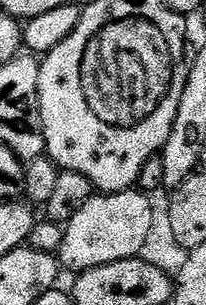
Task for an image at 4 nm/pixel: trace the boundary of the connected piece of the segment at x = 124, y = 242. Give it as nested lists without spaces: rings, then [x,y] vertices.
[[[137,188],[119,194],[95,193],[84,208],[80,208],[80,212],[65,223],[64,244],[60,244],[56,255],[61,269],[81,272],[139,257],[154,230],[154,206],[150,198],[149,193]]]

